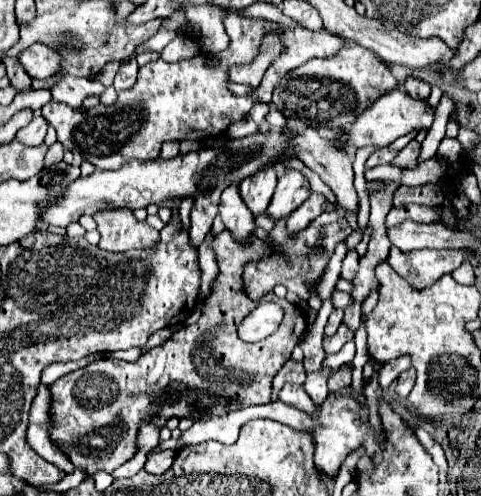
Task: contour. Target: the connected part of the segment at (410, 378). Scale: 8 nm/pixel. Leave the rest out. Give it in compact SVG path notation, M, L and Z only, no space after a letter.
M413 367L411 369L407 369L407 371L403 371L399 377L397 377L397 395L399 397L407 397L409 393L411 393L411 389L413 389L413 385L415 385L415 373L413 373Z

